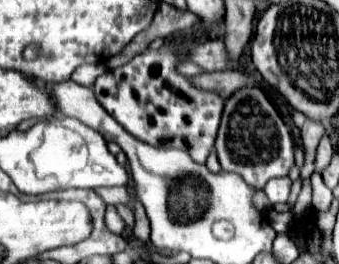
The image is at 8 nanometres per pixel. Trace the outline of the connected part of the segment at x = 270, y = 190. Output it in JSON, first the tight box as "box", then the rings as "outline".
{"box":[263,177,291,203],"outline":[[[279,177],[279,179],[271,179],[265,185],[263,191],[267,193],[271,203],[287,203],[289,189],[291,189],[291,179],[289,177]]]}

